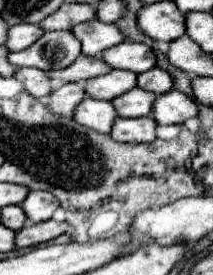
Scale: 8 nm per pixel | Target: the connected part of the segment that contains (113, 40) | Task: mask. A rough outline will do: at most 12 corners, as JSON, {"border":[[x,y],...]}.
{"border":[[96,18],[76,24],[84,56],[124,42],[114,24]]}

